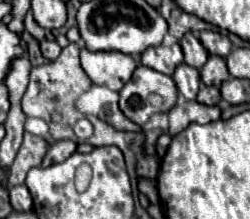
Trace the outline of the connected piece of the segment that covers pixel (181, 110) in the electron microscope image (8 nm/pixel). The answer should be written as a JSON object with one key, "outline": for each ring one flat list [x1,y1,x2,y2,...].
{"outline":[[179,100,167,112,167,116,169,116,169,134,175,136,175,134,183,132,193,122,197,122,197,124,217,122,221,118,221,110,217,106,205,106,205,104,199,104,199,102]]}

